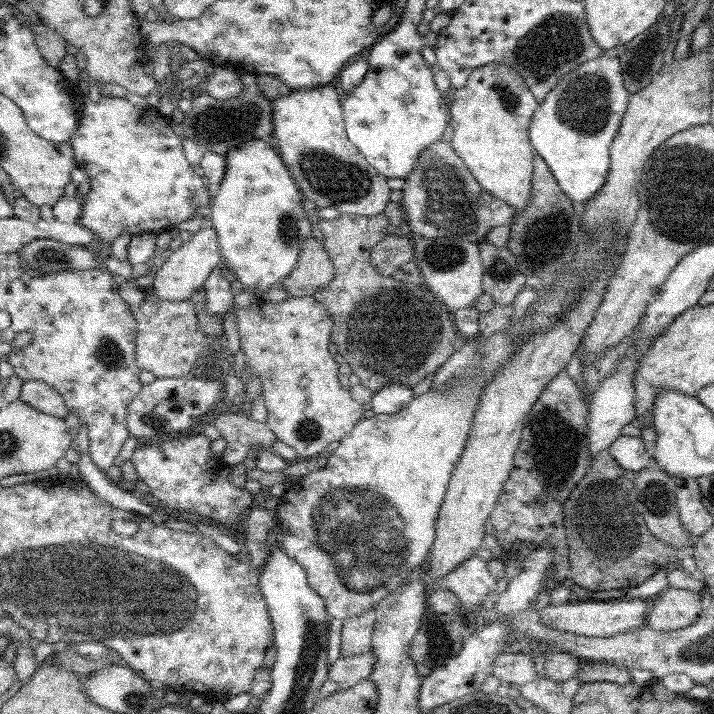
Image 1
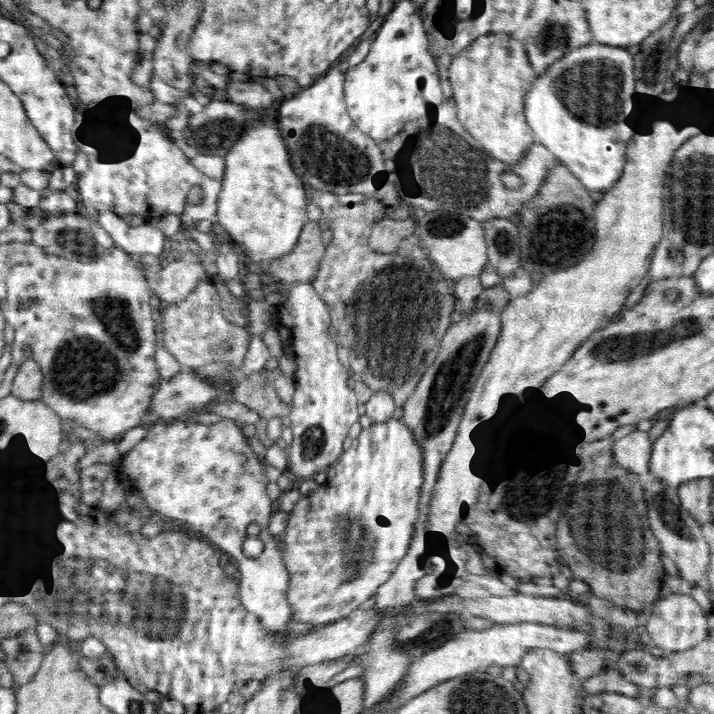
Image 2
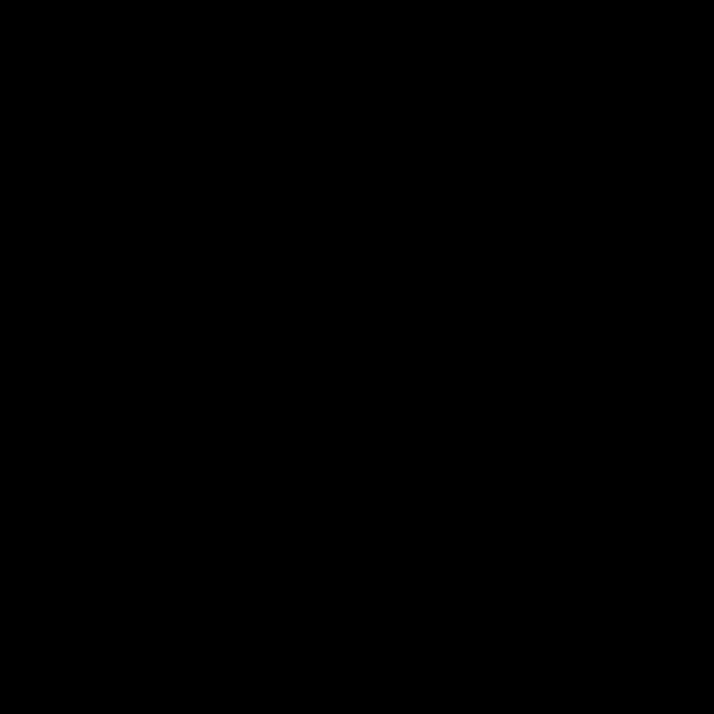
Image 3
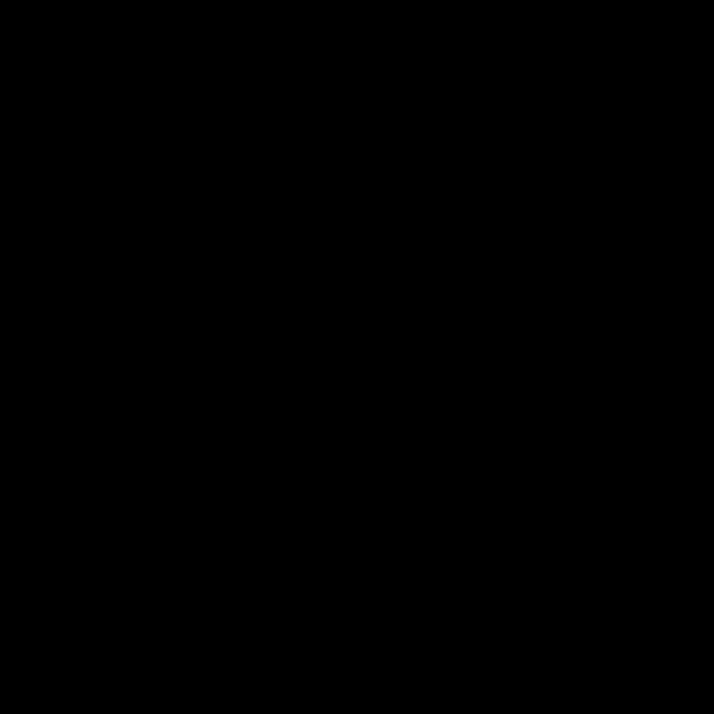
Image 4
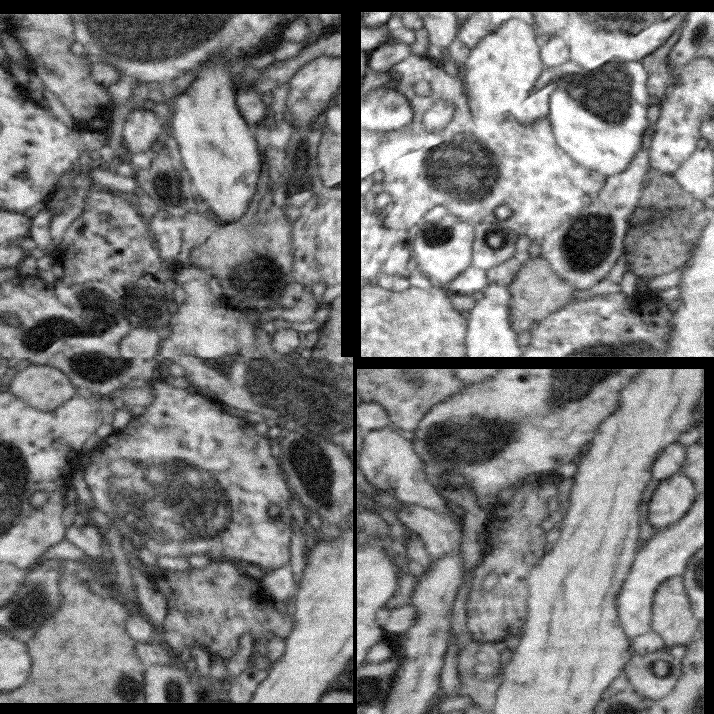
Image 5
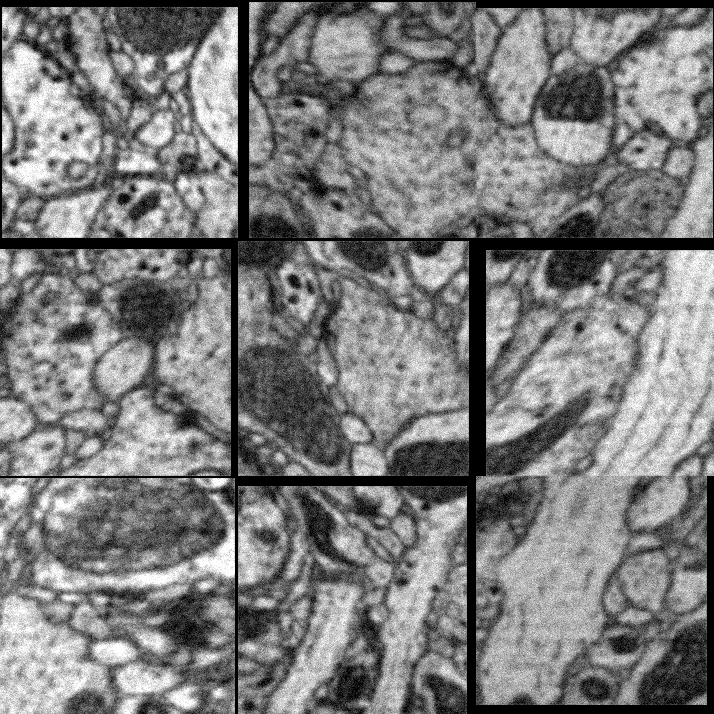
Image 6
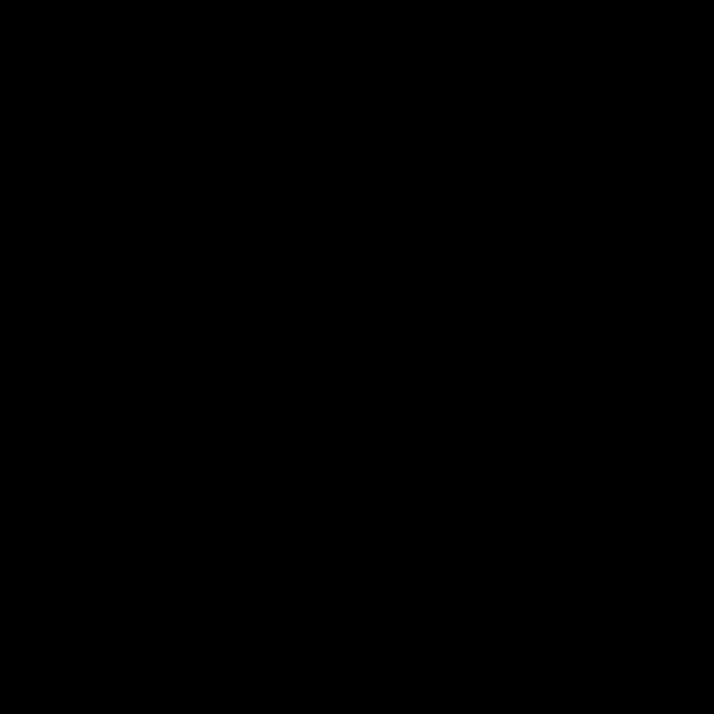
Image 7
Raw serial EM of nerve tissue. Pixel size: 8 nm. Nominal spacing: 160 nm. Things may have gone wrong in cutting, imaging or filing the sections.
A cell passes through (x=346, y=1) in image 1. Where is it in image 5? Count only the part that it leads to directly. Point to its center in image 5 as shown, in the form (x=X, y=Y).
(x=150, y=25)

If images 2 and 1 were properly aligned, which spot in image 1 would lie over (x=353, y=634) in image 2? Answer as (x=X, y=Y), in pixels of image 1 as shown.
(x=364, y=643)

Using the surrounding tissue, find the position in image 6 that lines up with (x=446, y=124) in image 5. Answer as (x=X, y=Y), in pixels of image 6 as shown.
(x=474, y=130)

